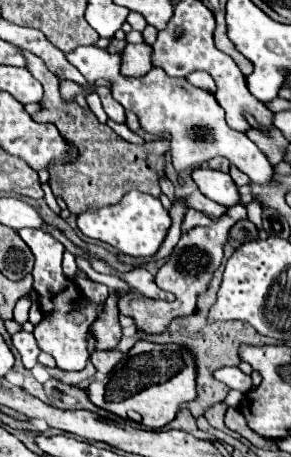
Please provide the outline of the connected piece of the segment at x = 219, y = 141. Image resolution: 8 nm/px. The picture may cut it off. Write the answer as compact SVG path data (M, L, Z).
M78 47L66 55L66 59L94 85L96 79L106 77L112 81L112 95L124 109L130 109L138 115L144 131L152 135L170 133L170 153L176 171L194 169L212 157L226 157L242 173L250 177L252 183L268 183L274 173L266 155L240 131L228 127L222 107L216 103L214 95L190 85L182 77L168 77L162 69L154 67L144 77L124 77L120 75L120 55L112 55L106 49L98 47Z

